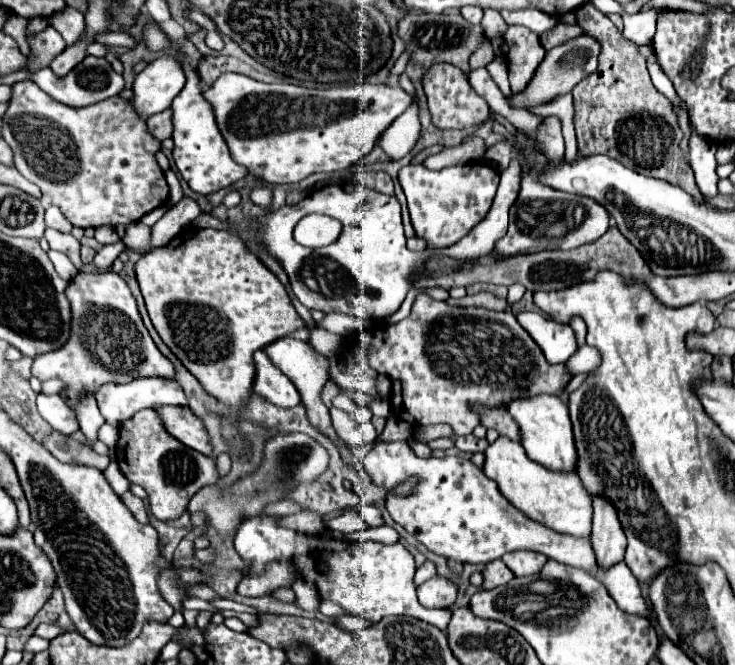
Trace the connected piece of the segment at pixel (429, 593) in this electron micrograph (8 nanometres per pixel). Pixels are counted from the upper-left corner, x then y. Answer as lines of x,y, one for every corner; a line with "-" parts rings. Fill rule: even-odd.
434,576
418,586
418,600
428,608
450,608
456,602
456,596
458,586
444,576

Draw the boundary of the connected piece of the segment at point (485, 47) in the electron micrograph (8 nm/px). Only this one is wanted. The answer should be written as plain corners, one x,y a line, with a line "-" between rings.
484,38
484,40
478,44
478,48
472,52
472,56
470,56
470,68
480,68
480,66
486,66
492,58
494,58
494,48
492,48
492,42

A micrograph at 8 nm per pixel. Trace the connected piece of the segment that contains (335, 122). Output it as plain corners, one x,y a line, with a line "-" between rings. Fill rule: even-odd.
226,72
222,74
222,78
218,78
214,82
214,86
210,86
206,92
204,92
204,98
212,104
214,108
214,116
216,116
216,122
218,122
218,128
230,148
230,154
232,158
246,166
248,172
264,182
270,182
270,184
294,184
294,182
300,182
304,178
308,178
310,174
316,174
316,172
338,172
338,170
346,170
350,166
354,166
362,156
370,154
378,142
378,138
384,134
384,130
410,106
412,102
412,96
406,94
402,88
392,88
388,84
330,84
328,88
304,88
304,86
296,86
296,84
266,84
266,82
258,82
254,78
248,78
244,74
232,74
232,72

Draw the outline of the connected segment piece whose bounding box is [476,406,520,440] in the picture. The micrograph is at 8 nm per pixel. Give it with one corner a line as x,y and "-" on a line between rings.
476,408
482,414
482,426
486,428
494,428
500,436
506,436
510,440
520,440
520,430
518,424
514,422
514,418
510,418
508,410
504,408

